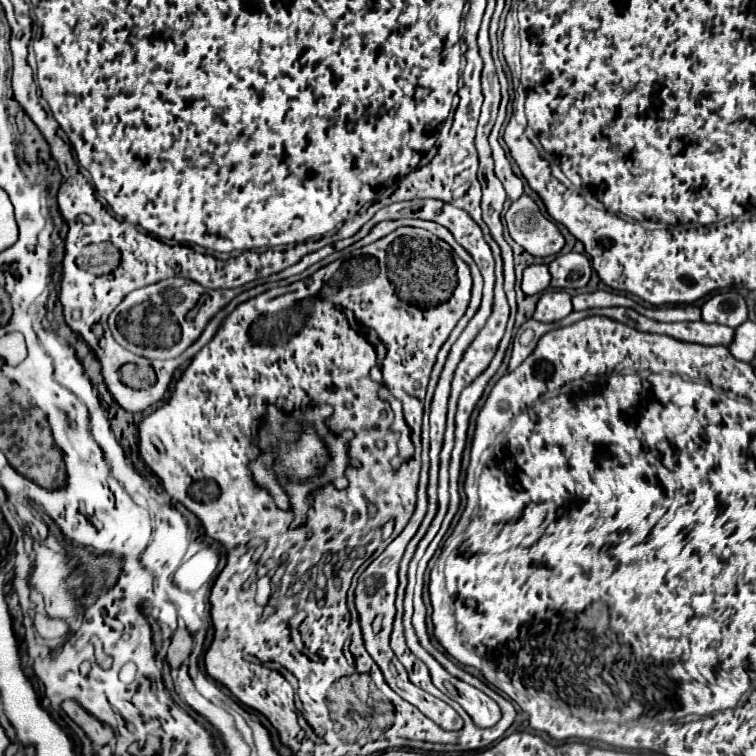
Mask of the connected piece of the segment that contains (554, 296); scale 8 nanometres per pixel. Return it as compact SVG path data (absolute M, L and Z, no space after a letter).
M545 291L541 299L537 301L537 309L533 317L541 323L553 323L563 317L567 317L573 311L571 307L571 295L567 291Z

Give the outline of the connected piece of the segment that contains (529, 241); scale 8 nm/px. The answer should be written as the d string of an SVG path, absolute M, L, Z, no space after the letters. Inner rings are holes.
M521 195L511 203L505 213L505 223L513 241L533 257L557 255L565 245L557 225L545 219L535 201L527 195Z

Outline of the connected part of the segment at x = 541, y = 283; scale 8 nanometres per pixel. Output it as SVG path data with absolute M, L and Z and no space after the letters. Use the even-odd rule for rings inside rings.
M531 265L523 271L521 289L527 295L535 295L535 293L545 291L549 287L549 281L551 281L551 275L549 275L547 265Z

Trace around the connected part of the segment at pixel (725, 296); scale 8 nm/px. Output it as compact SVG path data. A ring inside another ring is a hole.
M723 291L709 297L701 307L701 321L723 323L727 327L739 327L747 321L745 299L737 291Z

